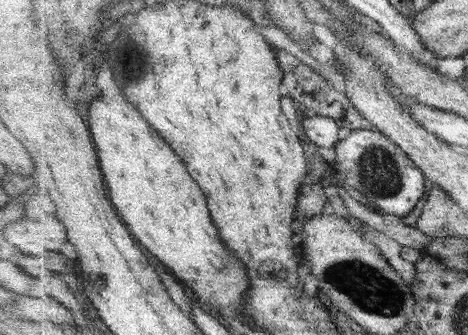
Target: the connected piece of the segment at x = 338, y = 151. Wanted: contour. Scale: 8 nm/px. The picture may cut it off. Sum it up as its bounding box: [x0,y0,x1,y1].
[330,129,427,218]

